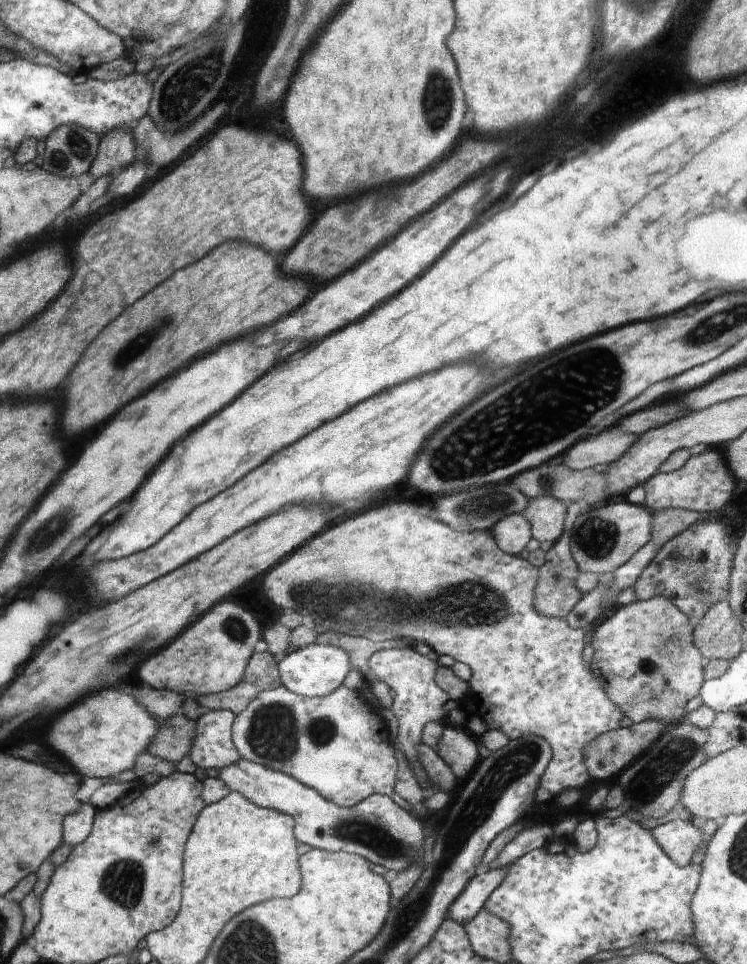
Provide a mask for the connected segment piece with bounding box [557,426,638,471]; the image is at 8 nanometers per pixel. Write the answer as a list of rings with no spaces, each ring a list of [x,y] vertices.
[[[612,426],[580,440],[557,461],[575,471],[592,469],[593,466],[600,464],[614,464],[637,440],[637,436],[620,432],[618,428]]]

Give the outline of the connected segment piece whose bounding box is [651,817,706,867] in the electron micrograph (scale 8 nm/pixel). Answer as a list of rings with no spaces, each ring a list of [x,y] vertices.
[[[685,817],[658,826],[652,825],[651,830],[656,842],[680,867],[691,864],[694,852],[706,840],[702,830]]]

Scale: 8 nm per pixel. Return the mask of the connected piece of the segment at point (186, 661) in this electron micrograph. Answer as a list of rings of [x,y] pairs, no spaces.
[[[220,602],[194,626],[180,634],[172,646],[167,646],[156,658],[144,663],[139,681],[154,689],[172,690],[186,697],[227,693],[243,680],[258,640],[260,628],[256,620],[234,602]]]

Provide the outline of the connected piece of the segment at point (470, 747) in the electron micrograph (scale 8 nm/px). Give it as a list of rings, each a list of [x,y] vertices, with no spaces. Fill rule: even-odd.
[[[448,723],[444,727],[435,751],[448,764],[454,776],[464,778],[478,762],[478,746],[466,732],[462,732],[462,728],[448,728]]]

